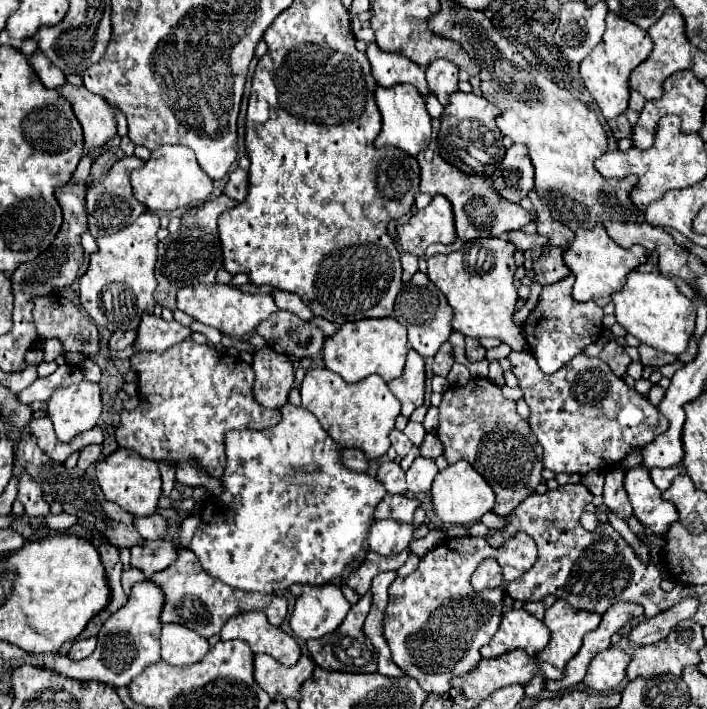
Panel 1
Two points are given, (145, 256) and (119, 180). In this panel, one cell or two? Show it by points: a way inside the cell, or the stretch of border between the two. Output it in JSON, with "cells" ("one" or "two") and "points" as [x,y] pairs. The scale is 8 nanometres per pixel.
{"cells":"two","points":[[97,240],[100,237],[118,233],[124,227],[128,227],[147,210]]}

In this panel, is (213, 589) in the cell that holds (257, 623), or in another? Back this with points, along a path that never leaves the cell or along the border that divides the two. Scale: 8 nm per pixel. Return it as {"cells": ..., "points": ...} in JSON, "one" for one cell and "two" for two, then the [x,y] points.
{"cells":"two","points":[[220,634],[224,623],[230,617],[238,613],[252,611],[262,611],[262,613],[266,614],[268,621],[272,625],[280,627]]}

